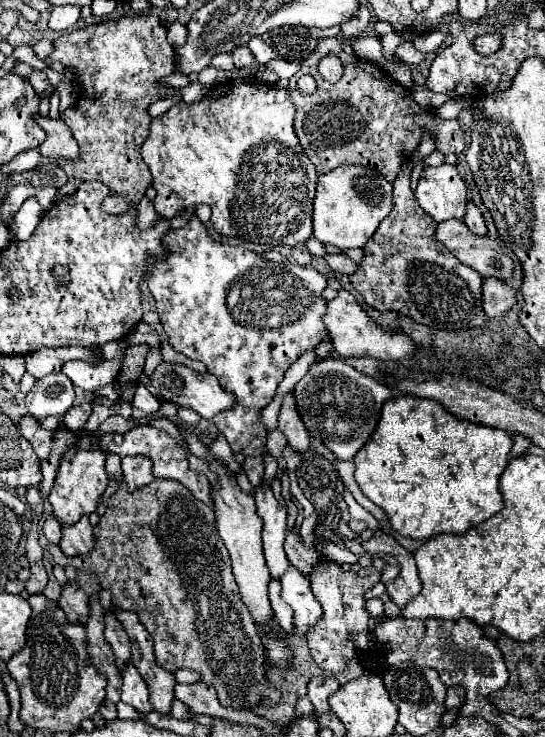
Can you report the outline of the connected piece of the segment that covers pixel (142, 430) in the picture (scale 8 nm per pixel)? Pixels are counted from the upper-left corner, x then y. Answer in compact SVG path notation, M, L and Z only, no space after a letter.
M135 427L131 429L125 437L123 437L123 443L121 445L115 445L115 443L109 443L107 445L107 451L109 453L117 453L117 455L147 455L151 461L153 461L153 473L155 477L161 477L161 479L175 479L179 483L183 483L199 501L207 503L207 505L213 505L213 499L211 499L211 485L207 481L207 477L203 473L197 473L197 471L191 471L189 469L189 461L187 461L187 451L165 431L161 429L155 429L155 427Z

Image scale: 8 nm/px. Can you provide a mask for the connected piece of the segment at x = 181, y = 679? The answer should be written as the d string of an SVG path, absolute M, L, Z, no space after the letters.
M178 669L174 672L175 679L178 683L194 684L201 679L199 673L190 669Z

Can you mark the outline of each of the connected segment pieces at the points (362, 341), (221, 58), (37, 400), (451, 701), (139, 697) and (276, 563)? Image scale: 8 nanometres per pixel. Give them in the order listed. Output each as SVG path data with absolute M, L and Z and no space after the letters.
M341 289L335 299L327 301L327 313L323 315L323 323L331 335L333 347L341 355L369 355L369 357L377 357L377 359L387 361L387 359L411 357L415 353L415 343L407 335L383 331L379 325L375 325L369 319L369 315L361 309L357 299L345 289Z
M227 53L215 55L213 61L211 61L211 67L223 69L223 71L231 71L231 69L235 69L235 65L233 65L233 61L231 61L231 55L227 55Z
M53 373L37 379L29 393L27 409L35 419L43 419L47 415L65 415L73 403L75 387L71 379L63 373Z
M459 685L459 687L449 687L449 691L447 691L447 701L445 701L447 709L459 707L459 705L463 705L463 701L465 701L465 689L463 689L461 685Z
M129 663L127 669L123 671L123 687L121 687L121 701L129 703L131 707L135 707L141 715L141 719L151 713L151 703L147 697L147 685L143 681L143 677L139 675L139 671Z
M263 483L255 489L255 503L257 513L263 519L263 553L269 567L269 575L271 579L277 579L289 567L287 555L283 551L287 531L287 511L283 505L279 505L271 487Z

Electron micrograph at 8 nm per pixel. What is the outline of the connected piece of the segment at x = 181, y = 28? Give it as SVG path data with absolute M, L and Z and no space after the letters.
M171 23L169 27L167 27L167 41L171 41L171 45L175 45L175 47L179 47L179 45L183 45L185 43L185 39L187 39L187 29L185 29L185 25L181 25L181 23Z

